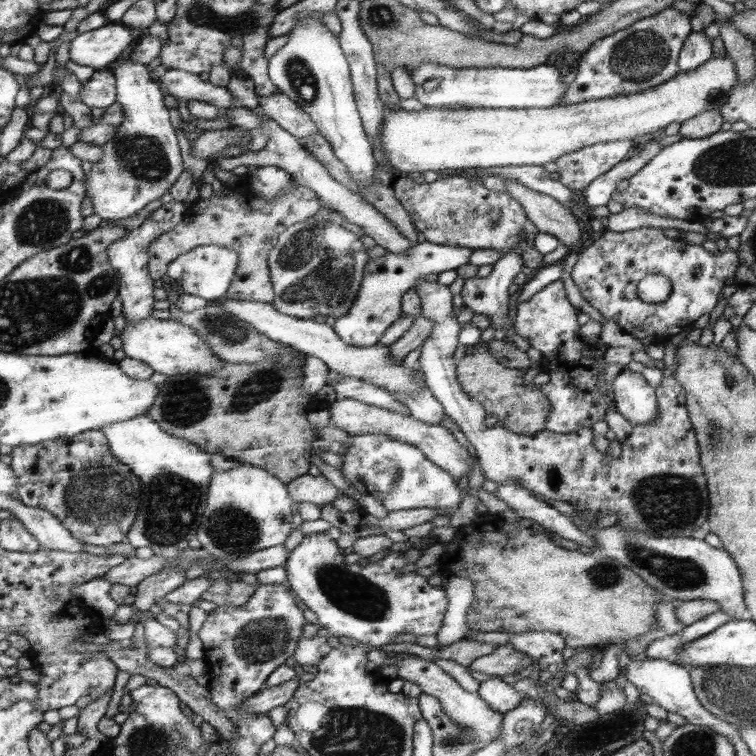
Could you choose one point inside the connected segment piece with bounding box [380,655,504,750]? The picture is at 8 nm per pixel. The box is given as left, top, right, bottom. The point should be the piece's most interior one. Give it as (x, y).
(466, 709)

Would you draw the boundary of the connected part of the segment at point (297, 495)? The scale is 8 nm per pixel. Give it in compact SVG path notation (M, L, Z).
M305 474L302 477L291 480L288 486L290 487L291 497L296 502L316 504L318 507L332 504L342 493L322 474L319 476Z

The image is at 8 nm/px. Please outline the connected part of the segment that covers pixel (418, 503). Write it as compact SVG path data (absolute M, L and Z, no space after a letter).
M385 434L350 435L342 457L342 476L360 494L371 494L388 512L433 508L452 516L463 500L455 478L434 464L417 446Z

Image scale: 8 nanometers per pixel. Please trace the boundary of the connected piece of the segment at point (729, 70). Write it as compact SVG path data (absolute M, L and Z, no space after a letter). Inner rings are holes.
M713 53L713 57L691 71L680 71L679 74L662 85L644 90L638 94L628 94L614 98L590 100L570 106L554 106L546 109L500 109L473 108L468 110L424 109L420 112L393 111L386 115L382 123L380 144L384 158L394 170L400 170L402 176L409 172L432 171L441 174L445 170L458 168L492 168L493 166L543 166L556 162L562 155L600 143L626 141L638 138L642 134L656 133L665 130L669 124L686 123L698 115L710 110L720 110L728 105L728 97L736 89L739 79L734 61L728 55Z

